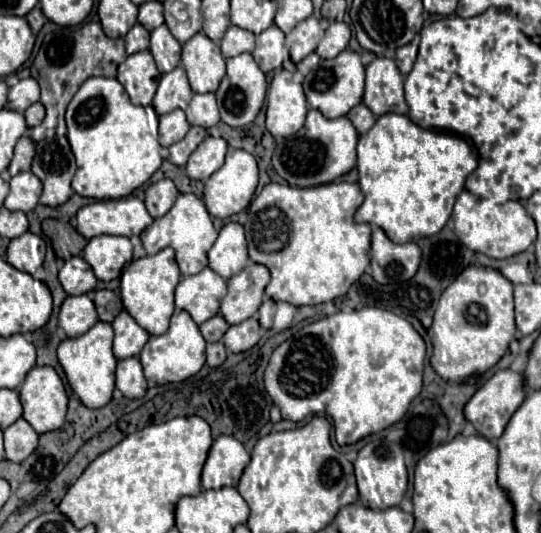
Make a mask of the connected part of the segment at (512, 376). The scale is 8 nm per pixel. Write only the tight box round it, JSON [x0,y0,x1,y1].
[465,370,525,438]

